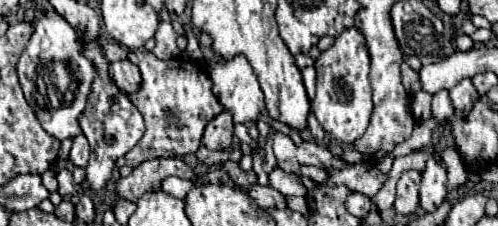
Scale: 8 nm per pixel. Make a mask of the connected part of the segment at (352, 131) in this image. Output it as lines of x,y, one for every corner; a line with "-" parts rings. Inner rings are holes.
356,27
346,29
340,37
336,37
336,43
330,49
320,53
314,67
318,73
316,97
312,101
314,115
326,133
350,145
364,135
372,113
372,89
368,81
370,57
362,33
-
342,93
346,99
342,99

